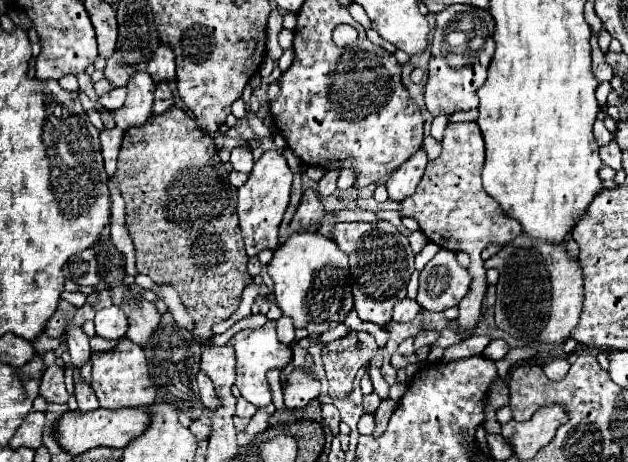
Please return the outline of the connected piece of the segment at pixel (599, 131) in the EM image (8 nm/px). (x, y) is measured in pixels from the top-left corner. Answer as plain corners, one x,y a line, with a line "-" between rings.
596,122
596,126
594,126
594,134
596,134
596,140
598,140
598,146
606,146
610,140
612,140
612,136
610,136
610,132
608,132
608,128
604,126
604,122

